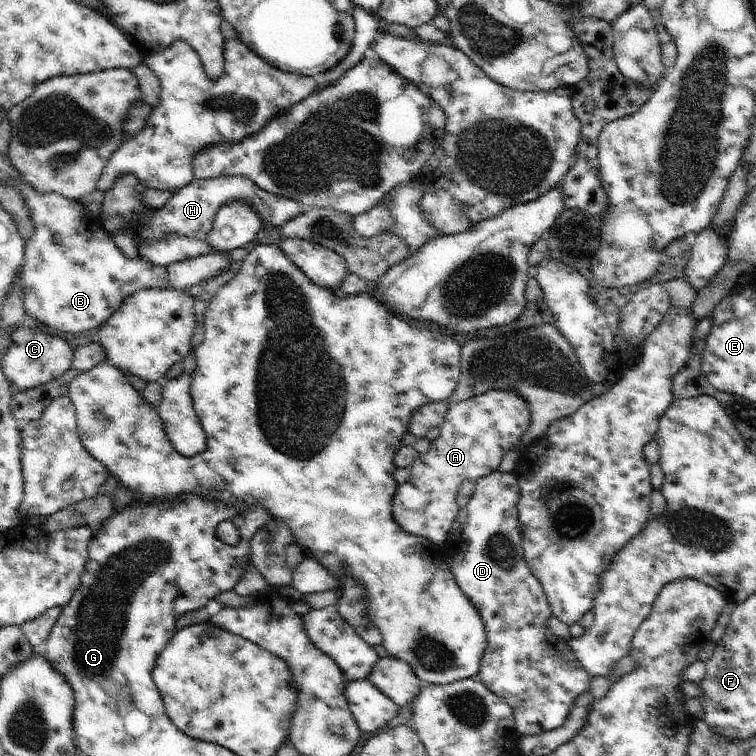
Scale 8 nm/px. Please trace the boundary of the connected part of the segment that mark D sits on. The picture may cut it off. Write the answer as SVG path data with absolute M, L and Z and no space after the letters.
M498 470L478 478L471 499L456 515L446 545L450 553L450 569L456 582L480 612L486 628L488 646L474 678L481 680L486 688L510 706L514 712L516 730L524 736L539 735L562 726L574 708L574 700L588 690L591 674L572 654L568 641L556 636L548 628L548 620L553 616L550 603L542 584L534 578L523 558L522 529L516 508L518 498L520 486L512 473Z

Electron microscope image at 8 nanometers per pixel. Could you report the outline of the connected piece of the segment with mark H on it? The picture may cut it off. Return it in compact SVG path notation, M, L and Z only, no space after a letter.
M120 174L120 178L114 182L114 186L104 194L99 219L102 220L104 230L114 240L114 236L122 230L133 236L136 246L140 246L146 240L164 240L170 234L188 236L196 240L204 241L212 230L215 214L230 200L240 200L246 204L252 204L254 212L258 212L262 224L272 227L281 227L298 214L302 214L307 208L289 198L272 194L260 188L250 178L243 176L219 176L216 178L194 179L175 192L162 208L148 208L142 204L142 194L145 187L132 176L132 174Z

